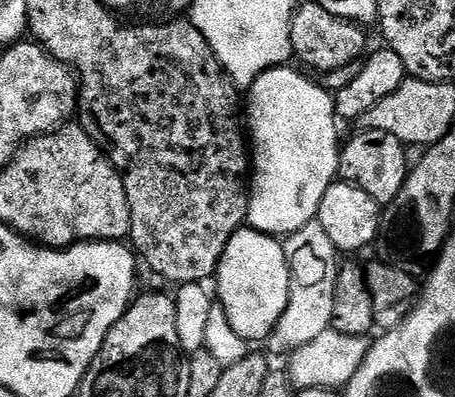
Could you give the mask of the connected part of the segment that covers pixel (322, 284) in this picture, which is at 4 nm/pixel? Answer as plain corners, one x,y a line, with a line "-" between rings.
318,220
310,221
301,231
290,234
286,238
283,250
287,256
287,265
291,268
291,301
285,307
281,319
275,325
275,330
267,337
265,349
268,354
284,353
290,355
295,350
305,347
305,343
311,343
325,330
331,328
333,319
333,291
337,287
337,275
341,264
339,248
325,235
325,227
319,225

